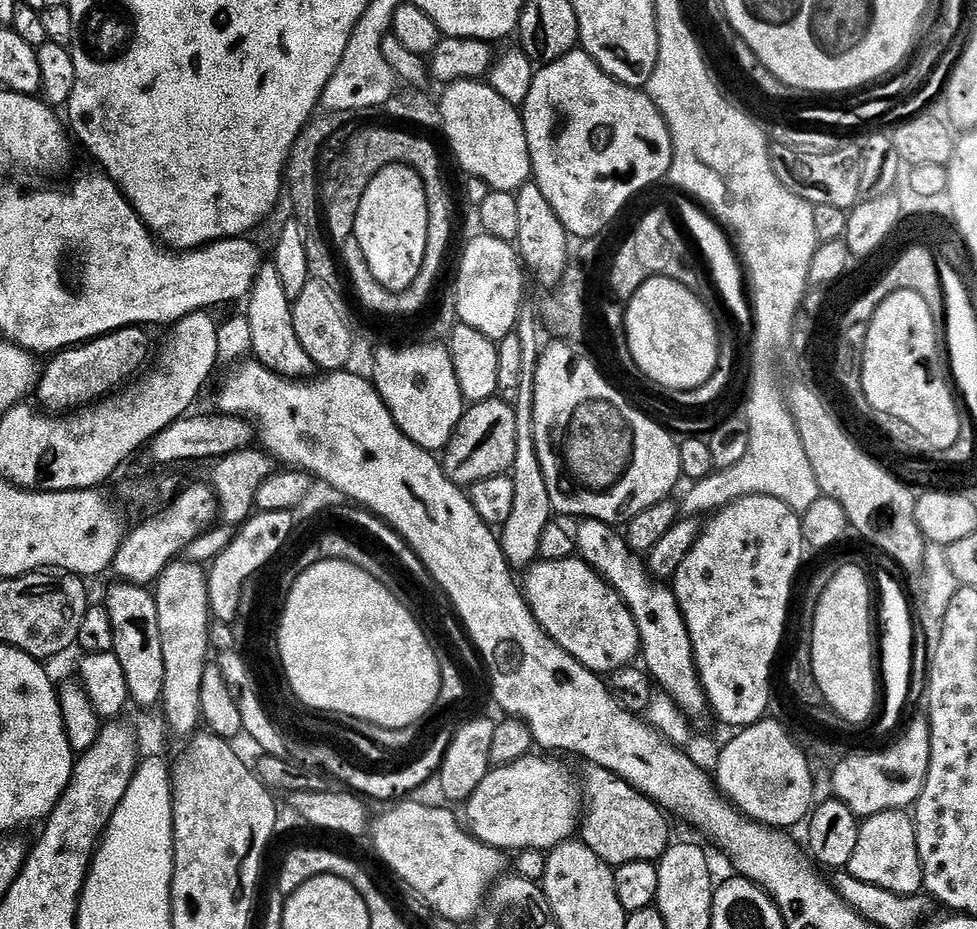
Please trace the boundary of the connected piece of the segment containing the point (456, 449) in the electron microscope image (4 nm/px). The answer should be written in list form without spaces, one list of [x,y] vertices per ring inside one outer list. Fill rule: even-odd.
[[[495,396],[469,405],[442,454],[444,472],[451,481],[460,487],[469,487],[473,482],[485,480],[488,477],[507,475],[516,465],[517,414],[515,407],[509,401],[506,403],[500,399],[502,398]]]

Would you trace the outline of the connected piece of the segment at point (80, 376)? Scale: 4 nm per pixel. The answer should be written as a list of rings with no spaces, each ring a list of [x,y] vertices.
[[[134,326],[119,328],[118,331],[108,332],[98,339],[87,340],[71,345],[59,352],[53,353],[47,360],[42,376],[37,379],[34,393],[36,392],[39,402],[46,408],[54,411],[51,413],[62,414],[64,410],[76,408],[82,404],[83,406],[93,403],[96,399],[112,391],[117,384],[122,383],[126,378],[130,377],[146,360],[150,342],[147,332],[143,327]]]

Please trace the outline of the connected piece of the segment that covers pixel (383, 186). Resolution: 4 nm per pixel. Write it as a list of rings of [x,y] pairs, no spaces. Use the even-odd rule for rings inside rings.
[[[401,163],[379,169],[356,205],[355,229],[368,269],[387,292],[406,290],[422,270],[428,225],[426,190],[420,175]]]

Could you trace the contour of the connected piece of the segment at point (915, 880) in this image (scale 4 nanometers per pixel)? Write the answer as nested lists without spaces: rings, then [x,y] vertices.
[[[904,810],[871,813],[860,825],[858,846],[854,846],[854,858],[850,858],[846,871],[862,882],[882,886],[905,898],[912,898],[916,891],[919,893],[924,875],[918,854],[915,819]]]

